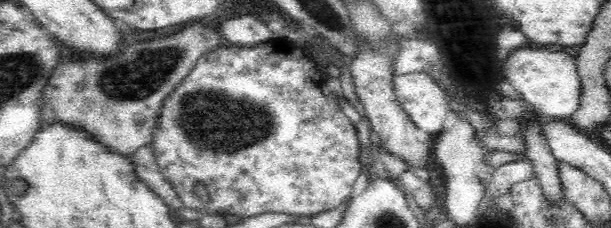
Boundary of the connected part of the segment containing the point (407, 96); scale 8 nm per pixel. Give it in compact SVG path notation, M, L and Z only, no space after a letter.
M425 72L396 75L393 94L416 128L437 134L450 112L446 94Z

